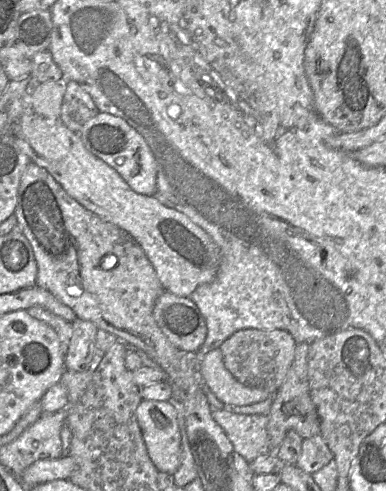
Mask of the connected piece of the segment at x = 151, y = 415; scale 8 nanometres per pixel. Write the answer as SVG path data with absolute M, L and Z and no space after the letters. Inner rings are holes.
M142 400L136 416L151 461L158 471L173 475L181 450L175 408L169 401Z

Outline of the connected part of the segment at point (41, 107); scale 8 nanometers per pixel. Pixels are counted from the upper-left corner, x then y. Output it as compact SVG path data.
M65 80L37 84L31 96L31 107L47 120L60 121L64 94Z

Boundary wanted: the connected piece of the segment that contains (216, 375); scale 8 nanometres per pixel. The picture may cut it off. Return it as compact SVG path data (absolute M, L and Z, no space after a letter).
M220 348L199 356L198 374L202 384L226 407L249 405L273 397L265 390L240 383L225 367Z

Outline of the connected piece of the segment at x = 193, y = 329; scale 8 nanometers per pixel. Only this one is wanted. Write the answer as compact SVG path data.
M163 291L155 302L153 317L168 340L184 353L196 354L205 341L205 319L189 297Z

